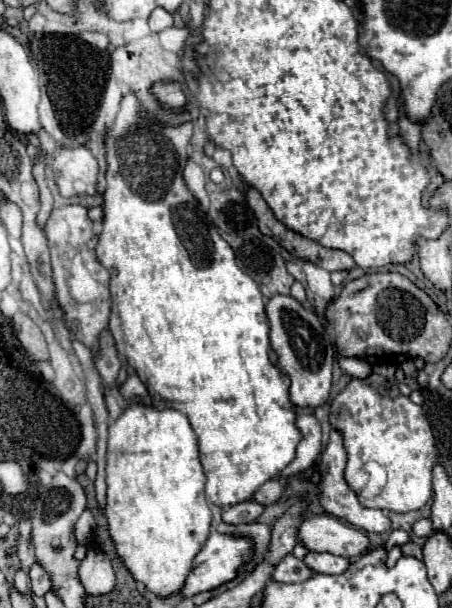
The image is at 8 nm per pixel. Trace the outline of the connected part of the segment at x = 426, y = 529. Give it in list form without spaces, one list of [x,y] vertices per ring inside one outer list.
[[[418,519],[414,523],[414,535],[416,537],[430,537],[432,535],[432,521],[430,519]]]

